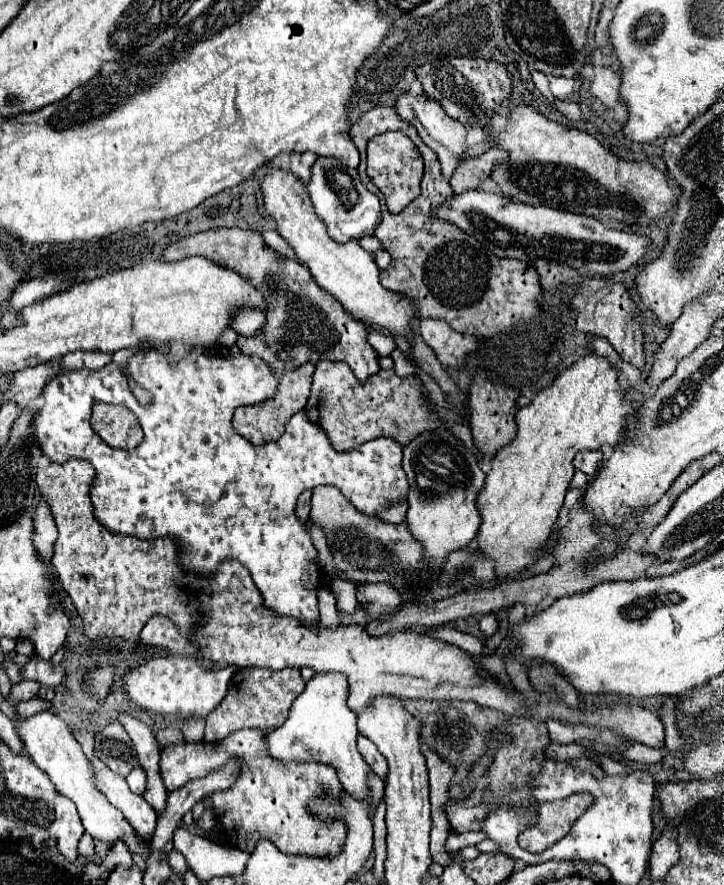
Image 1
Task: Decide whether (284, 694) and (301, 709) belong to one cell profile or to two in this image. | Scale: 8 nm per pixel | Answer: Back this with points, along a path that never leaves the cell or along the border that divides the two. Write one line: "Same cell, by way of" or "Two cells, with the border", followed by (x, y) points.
Two cells, with the border (268, 732), (279, 728), (286, 722), (294, 700), (306, 689), (306, 682)

